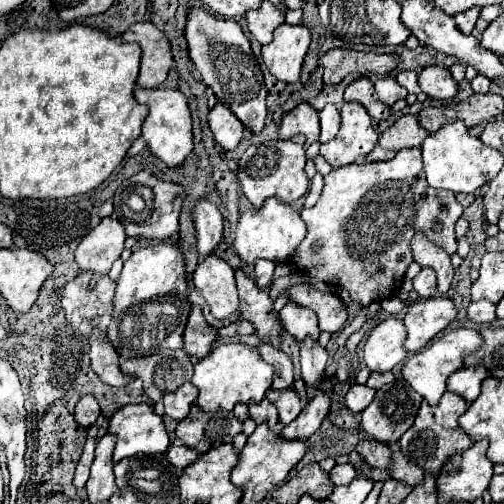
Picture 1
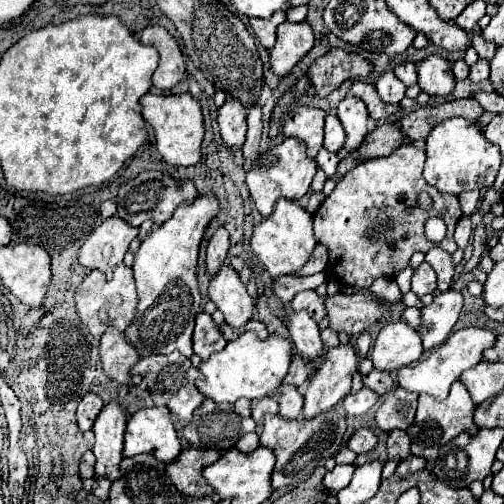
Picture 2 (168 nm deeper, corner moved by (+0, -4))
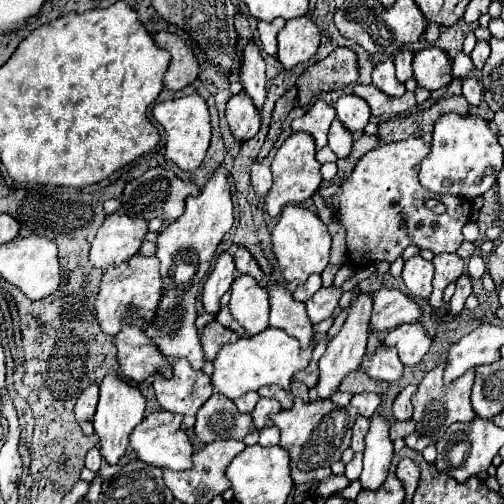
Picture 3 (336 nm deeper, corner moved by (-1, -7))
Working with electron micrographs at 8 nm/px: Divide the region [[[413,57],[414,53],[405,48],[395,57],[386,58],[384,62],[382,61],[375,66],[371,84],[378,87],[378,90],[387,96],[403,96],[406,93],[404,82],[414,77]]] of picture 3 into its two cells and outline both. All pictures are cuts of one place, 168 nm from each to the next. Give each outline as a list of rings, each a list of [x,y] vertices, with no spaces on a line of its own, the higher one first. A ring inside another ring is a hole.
[[[405,48],[392,58],[395,65],[395,76],[398,79],[398,83],[402,85],[406,80],[410,80],[410,78],[414,77],[412,66],[413,57],[414,53],[409,52],[408,49]]]
[[[386,58],[384,62],[375,66],[371,80],[371,84],[387,96],[399,97],[406,93],[405,86],[398,83],[395,76],[395,65],[392,58]]]

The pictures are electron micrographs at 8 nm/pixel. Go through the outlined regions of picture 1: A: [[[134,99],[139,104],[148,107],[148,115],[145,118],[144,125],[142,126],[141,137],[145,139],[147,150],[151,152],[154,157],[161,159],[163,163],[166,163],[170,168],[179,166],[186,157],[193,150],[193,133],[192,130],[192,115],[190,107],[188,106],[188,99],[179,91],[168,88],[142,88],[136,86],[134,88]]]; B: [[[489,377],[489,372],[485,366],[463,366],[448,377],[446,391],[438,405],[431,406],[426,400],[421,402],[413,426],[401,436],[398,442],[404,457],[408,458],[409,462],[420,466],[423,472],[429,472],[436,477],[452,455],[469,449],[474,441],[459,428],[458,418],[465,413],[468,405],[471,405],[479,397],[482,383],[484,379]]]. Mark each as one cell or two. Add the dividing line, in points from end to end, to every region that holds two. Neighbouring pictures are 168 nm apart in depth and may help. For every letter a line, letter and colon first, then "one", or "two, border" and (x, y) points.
A: one
B: two, border (446, 390), (460, 396), (467, 406)

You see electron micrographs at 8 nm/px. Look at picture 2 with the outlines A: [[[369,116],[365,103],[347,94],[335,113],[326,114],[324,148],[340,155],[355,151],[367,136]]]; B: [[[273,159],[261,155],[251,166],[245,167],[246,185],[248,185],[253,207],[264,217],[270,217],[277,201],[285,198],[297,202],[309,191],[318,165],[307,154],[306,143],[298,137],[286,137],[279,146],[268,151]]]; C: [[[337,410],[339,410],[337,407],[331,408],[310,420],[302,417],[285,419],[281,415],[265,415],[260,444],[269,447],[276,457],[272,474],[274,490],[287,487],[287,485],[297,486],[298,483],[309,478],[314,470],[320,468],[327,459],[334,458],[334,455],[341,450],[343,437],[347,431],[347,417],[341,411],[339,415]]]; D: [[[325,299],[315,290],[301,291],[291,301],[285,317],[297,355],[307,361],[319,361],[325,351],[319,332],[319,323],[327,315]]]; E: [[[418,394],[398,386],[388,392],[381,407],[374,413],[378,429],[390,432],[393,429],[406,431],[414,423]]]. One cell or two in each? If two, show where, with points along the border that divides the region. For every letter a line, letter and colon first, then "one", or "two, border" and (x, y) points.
A: two, border (335, 113), (345, 133), (340, 153)
B: one
C: one
D: two, border (289, 311), (303, 309), (318, 324)
E: one

